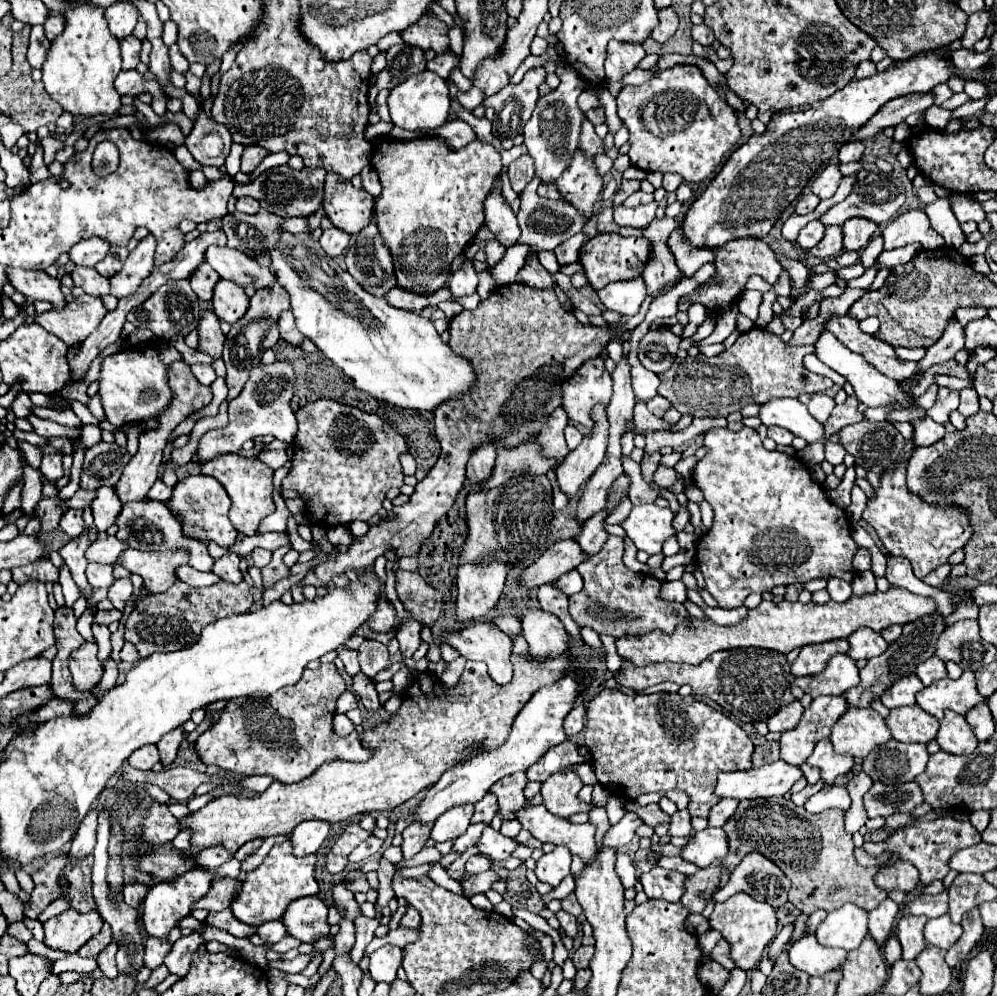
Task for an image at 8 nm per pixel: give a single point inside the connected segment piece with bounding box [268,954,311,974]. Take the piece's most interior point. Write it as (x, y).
(293, 966)

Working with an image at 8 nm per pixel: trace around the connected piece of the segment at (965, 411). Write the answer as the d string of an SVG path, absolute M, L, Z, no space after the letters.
M973 388L961 390L961 404L959 404L957 410L959 410L965 418L969 418L969 416L973 416L973 414L979 412L979 396L977 396L977 392L975 392Z

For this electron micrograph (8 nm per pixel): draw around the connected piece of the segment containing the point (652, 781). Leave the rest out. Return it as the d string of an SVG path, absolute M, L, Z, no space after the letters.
M601 690L587 704L587 724L585 724L585 746L591 752L593 768L601 786L621 800L633 802L641 794L649 792L669 792L683 790L689 796L689 814L707 818L711 808L721 800L715 794L715 784L719 772L735 772L753 768L751 756L755 744L747 736L747 732L737 726L723 712L699 702L691 696L681 698L677 692L661 692L661 694L633 694L627 696L619 690Z

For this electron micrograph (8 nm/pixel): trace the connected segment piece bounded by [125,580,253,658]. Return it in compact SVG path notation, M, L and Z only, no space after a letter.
M219 580L215 586L209 588L193 588L185 582L175 582L167 592L155 594L155 604L145 602L137 606L125 624L125 640L131 640L139 650L139 656L151 656L155 652L175 652L187 646L193 646L201 634L201 630L227 616L245 614L251 610L253 596L247 582L241 584L227 584Z

